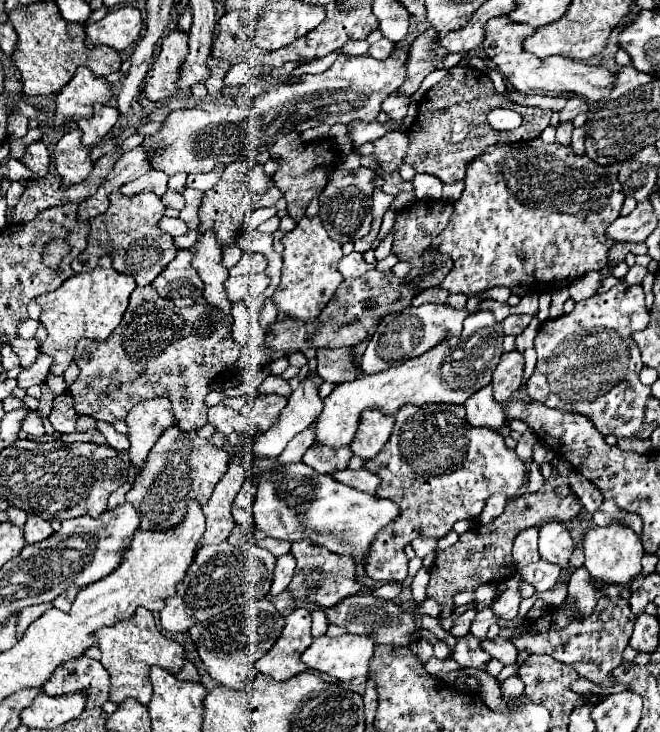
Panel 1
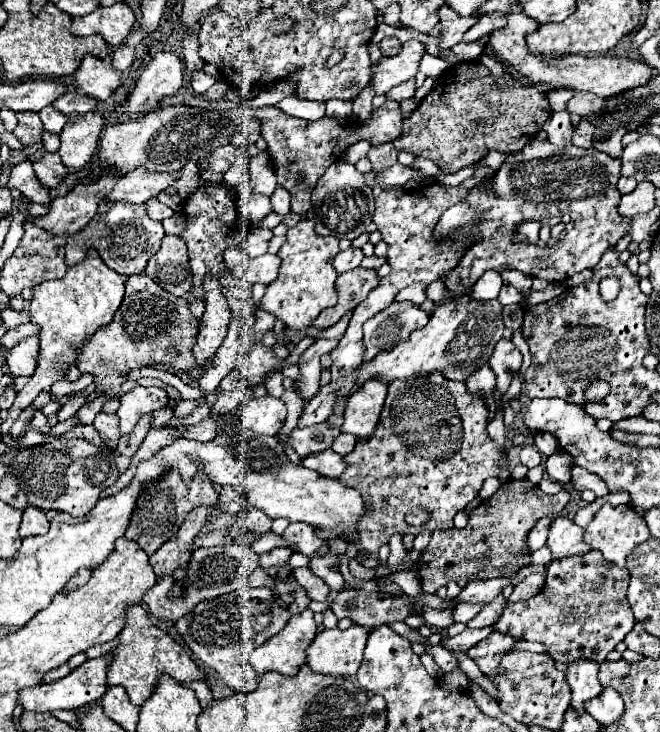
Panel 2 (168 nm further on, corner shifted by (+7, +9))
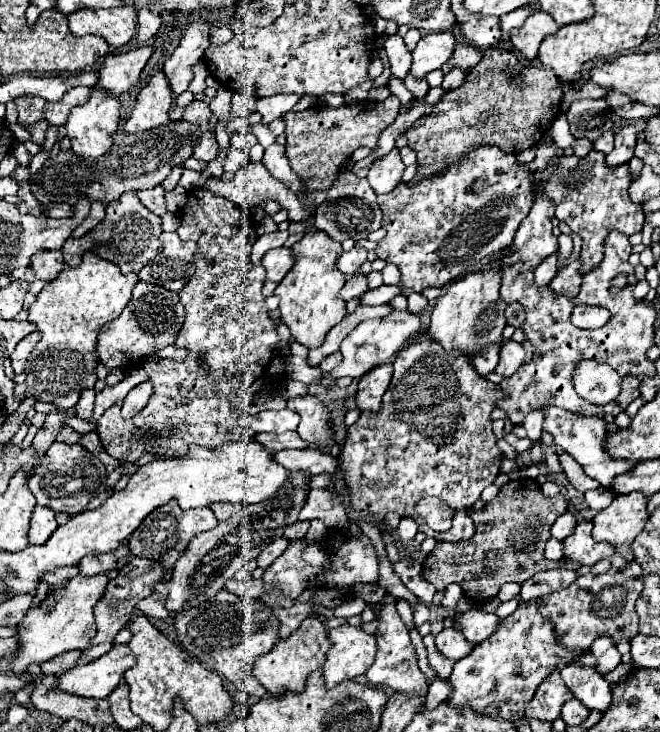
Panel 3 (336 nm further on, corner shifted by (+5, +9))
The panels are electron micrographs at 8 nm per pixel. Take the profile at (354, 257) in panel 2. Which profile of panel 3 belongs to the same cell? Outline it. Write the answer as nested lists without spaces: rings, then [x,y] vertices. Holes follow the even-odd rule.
[[[354,246],[350,252],[344,252],[344,254],[340,256],[340,260],[338,260],[338,270],[340,270],[342,274],[354,274],[354,272],[366,262],[366,256],[368,256],[368,252],[366,252],[364,248]]]

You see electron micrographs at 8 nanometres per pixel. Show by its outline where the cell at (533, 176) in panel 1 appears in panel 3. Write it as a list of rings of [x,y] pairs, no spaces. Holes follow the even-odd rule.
[[[592,150],[586,158],[562,156],[556,168],[540,172],[546,176],[546,196],[556,204],[556,216],[560,220],[572,220],[572,232],[578,232],[584,240],[580,258],[582,272],[590,272],[602,260],[604,240],[612,230],[626,232],[628,236],[642,230],[644,212],[640,204],[634,204],[628,196],[630,166],[622,164],[616,168],[606,166],[604,154]]]

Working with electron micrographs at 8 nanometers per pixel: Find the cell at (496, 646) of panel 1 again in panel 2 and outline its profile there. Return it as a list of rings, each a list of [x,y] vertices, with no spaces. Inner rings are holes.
[[[492,626],[488,628],[480,628],[480,630],[474,630],[474,628],[466,628],[464,632],[460,632],[458,636],[450,638],[450,636],[444,636],[442,640],[442,646],[448,648],[448,650],[454,650],[454,652],[466,652],[468,648],[472,648],[474,644],[478,644],[480,640],[484,640],[490,632],[494,632]]]

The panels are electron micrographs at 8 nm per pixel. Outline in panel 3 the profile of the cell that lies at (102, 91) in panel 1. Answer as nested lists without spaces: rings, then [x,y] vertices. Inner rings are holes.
[[[144,46],[124,54],[110,54],[100,68],[98,86],[114,94],[122,94],[130,90],[138,82],[148,58],[152,56],[152,50],[154,48]]]

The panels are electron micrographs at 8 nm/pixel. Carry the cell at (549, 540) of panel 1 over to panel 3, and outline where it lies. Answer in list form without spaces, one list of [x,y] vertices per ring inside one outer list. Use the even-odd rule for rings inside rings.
[[[580,522],[572,536],[564,540],[566,558],[580,560],[586,566],[594,566],[598,560],[608,558],[614,554],[614,548],[604,542],[596,542],[592,538],[592,522]]]

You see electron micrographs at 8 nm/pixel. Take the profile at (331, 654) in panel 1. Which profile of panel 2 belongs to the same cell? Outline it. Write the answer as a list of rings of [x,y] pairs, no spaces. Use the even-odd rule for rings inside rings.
[[[350,626],[348,630],[322,630],[308,646],[308,666],[330,676],[354,676],[360,668],[368,630]]]

